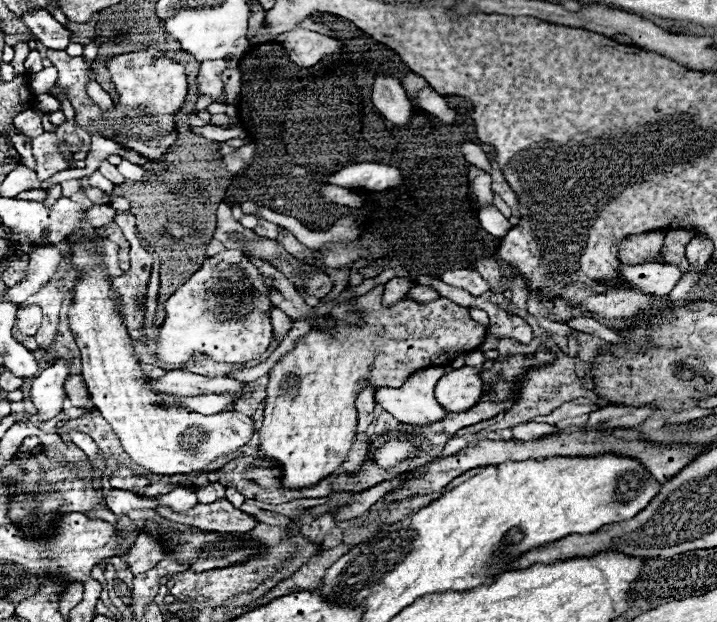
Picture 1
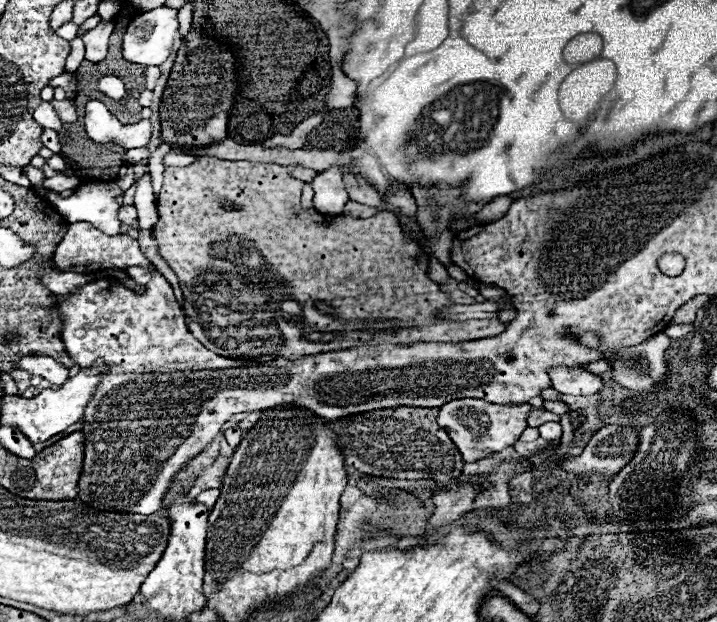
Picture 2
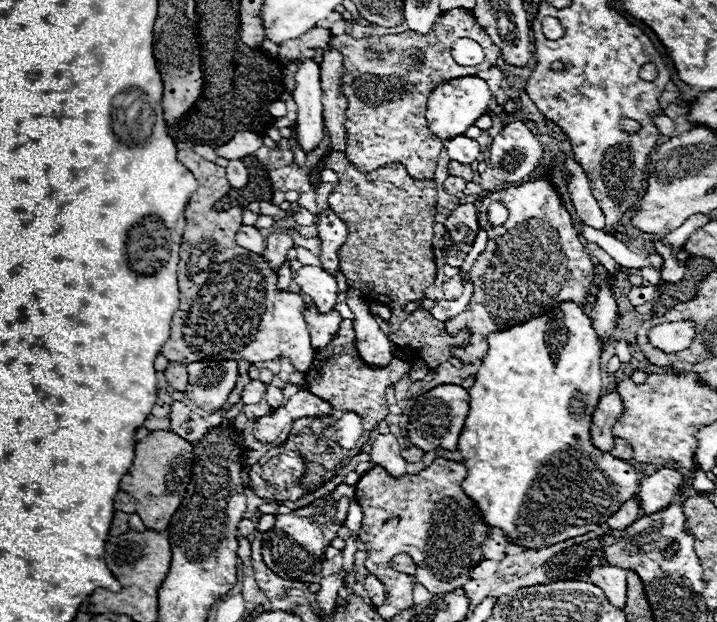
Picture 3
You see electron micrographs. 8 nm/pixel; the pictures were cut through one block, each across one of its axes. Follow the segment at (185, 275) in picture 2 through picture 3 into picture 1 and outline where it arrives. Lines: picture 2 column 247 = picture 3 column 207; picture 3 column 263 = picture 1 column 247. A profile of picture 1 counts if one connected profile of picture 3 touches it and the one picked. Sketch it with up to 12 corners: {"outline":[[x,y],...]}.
{"outline":[[234,248],[164,304],[154,356],[244,364],[272,340],[270,288]]}

